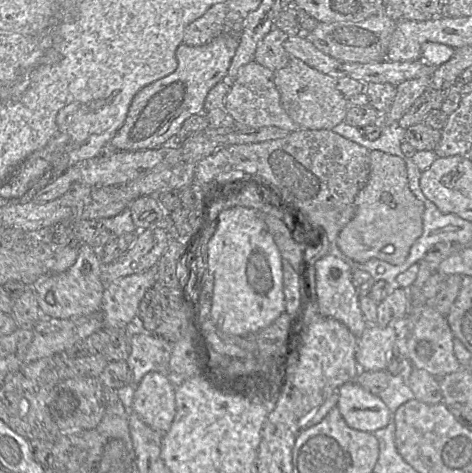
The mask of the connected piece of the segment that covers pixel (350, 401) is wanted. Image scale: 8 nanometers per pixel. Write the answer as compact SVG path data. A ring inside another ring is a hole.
M356 381L341 385L338 395L336 406L352 429L374 432L392 421L393 413L381 398L366 391Z

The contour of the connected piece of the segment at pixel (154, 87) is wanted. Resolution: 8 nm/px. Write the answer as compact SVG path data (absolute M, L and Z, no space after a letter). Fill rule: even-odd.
M233 33L219 35L201 46L181 43L176 50L176 70L144 86L135 94L126 119L111 139L109 148L116 151L139 151L171 143L186 119L203 113L208 92L226 76L239 44L240 35Z

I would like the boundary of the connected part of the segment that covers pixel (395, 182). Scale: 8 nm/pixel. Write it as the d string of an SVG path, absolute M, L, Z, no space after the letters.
M380 150L371 151L368 181L355 199L354 215L338 234L336 246L346 256L359 263L379 259L391 265L401 265L405 262L413 243L422 234L424 208L423 202L418 200L409 188L405 161Z

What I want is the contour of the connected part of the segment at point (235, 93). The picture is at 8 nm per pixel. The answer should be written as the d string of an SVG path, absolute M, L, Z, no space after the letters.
M255 60L245 65L224 99L224 110L230 114L238 126L250 128L278 127L291 132L301 129L286 113L281 104L281 95L274 83L272 70Z

